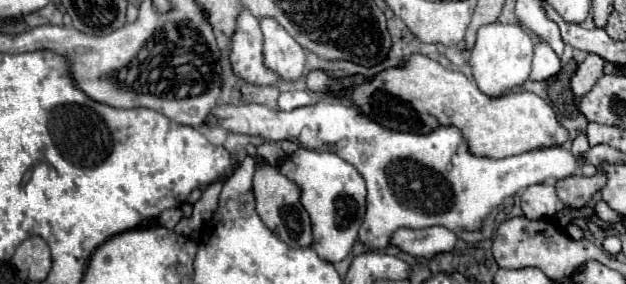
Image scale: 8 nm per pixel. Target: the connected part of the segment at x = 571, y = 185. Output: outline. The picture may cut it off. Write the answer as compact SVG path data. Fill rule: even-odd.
M597 171L591 177L585 175L571 175L565 179L559 179L555 183L559 199L569 207L583 207L591 201L591 197L605 185L607 177L603 171Z

